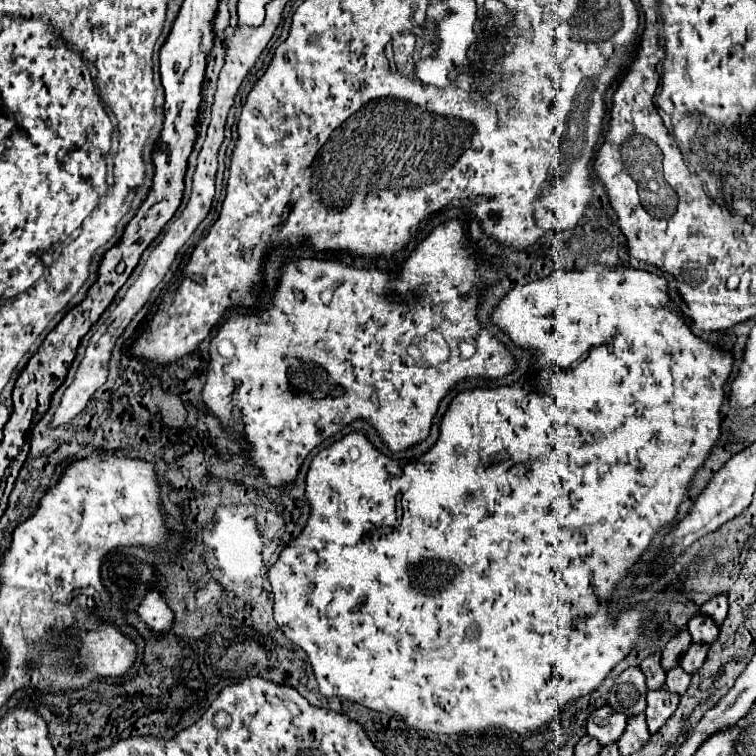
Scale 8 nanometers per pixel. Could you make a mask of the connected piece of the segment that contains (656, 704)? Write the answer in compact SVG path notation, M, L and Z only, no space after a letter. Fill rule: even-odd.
M655 690L655 692L647 692L647 726L649 732L655 734L657 730L661 730L661 726L669 720L669 716L673 716L673 712L679 706L679 696L677 694L669 694L667 690Z

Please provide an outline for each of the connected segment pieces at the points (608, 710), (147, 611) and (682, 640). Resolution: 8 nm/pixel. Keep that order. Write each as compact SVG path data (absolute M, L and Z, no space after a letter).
M603 706L589 716L587 734L599 740L601 746L607 746L621 738L625 726L627 726L627 716L623 712L617 712L611 706Z
M157 590L147 592L147 596L143 598L143 602L139 606L139 616L149 628L153 628L155 634L167 632L173 622L173 612Z
M679 632L675 638L671 638L663 650L661 656L661 666L665 670L671 670L673 666L677 666L681 662L681 658L685 656L685 650L689 650L691 646L691 634L689 632Z

